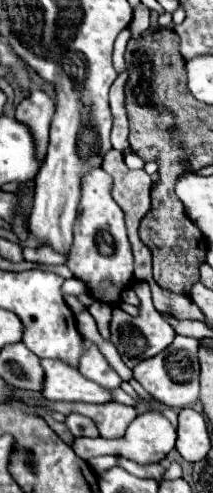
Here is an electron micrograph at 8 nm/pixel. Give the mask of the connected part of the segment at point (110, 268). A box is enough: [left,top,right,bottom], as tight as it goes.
[67,167,133,295]

